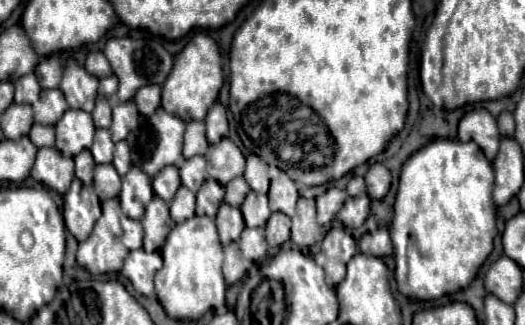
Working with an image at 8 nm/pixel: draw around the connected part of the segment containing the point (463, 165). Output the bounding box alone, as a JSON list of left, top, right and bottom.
[390,138,496,300]

